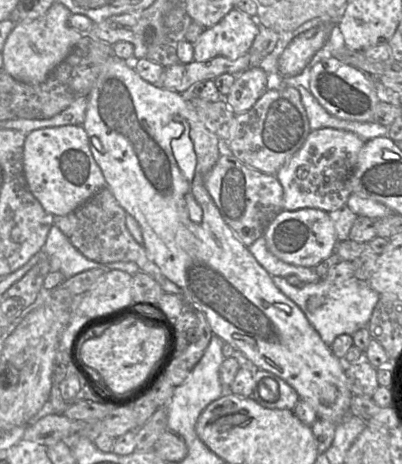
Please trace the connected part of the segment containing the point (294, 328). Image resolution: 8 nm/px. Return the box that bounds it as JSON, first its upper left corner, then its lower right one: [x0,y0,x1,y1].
[82,55,353,425]

